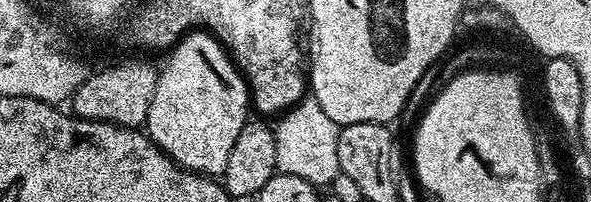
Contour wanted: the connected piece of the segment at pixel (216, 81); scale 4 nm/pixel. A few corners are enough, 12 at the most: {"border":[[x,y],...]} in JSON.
{"border":[[205,29],[161,64],[145,134],[225,176],[248,84]]}

